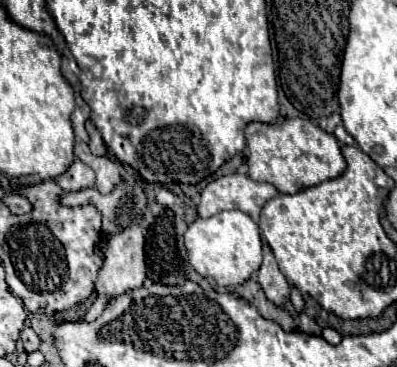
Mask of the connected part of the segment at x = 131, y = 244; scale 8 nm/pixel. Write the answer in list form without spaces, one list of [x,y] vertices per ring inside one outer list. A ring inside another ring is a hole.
[[[130,224],[108,240],[106,260],[96,280],[96,292],[116,298],[128,288],[140,288],[144,280],[144,234],[138,224]]]

